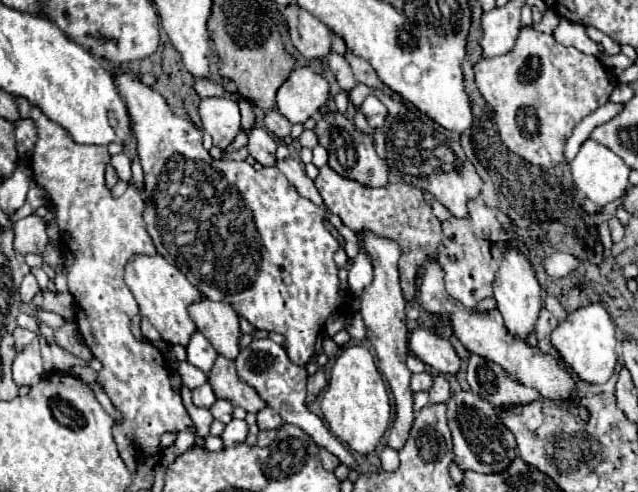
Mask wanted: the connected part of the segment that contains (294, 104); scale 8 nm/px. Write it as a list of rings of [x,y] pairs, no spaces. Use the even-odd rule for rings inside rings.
[[[296,67],[276,93],[276,109],[290,123],[304,123],[328,99],[328,81],[310,67]]]

